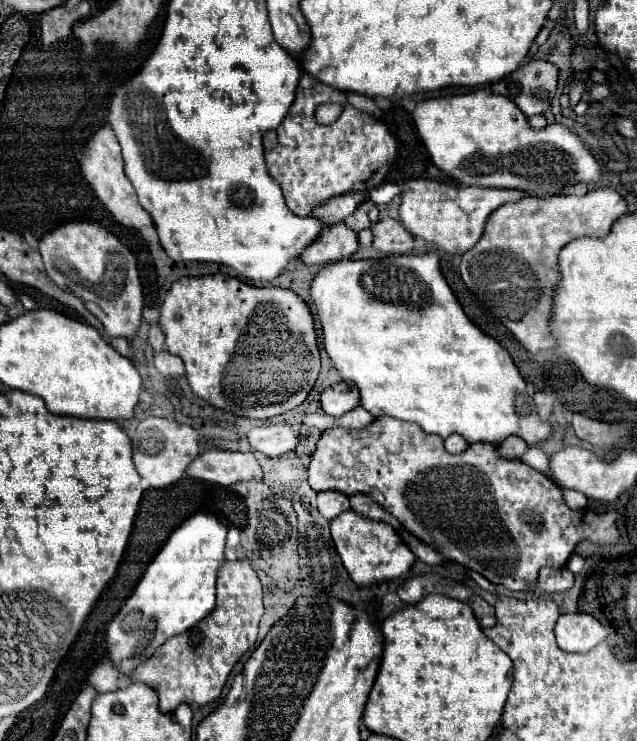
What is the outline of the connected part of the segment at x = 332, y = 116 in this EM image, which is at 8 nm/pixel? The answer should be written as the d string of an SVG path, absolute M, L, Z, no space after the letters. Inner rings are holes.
M321 105L321 117L316 117L316 120L321 124L331 124L342 113L343 108L341 106L336 109L325 108L325 105Z

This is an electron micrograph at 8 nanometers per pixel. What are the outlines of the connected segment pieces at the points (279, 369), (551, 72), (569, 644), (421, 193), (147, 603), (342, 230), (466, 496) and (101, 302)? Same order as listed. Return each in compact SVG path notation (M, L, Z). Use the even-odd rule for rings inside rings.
M186 276L176 280L160 308L166 350L180 356L192 392L214 406L252 420L300 406L320 372L318 340L306 302L284 288L254 288L238 278Z
M532 60L526 66L518 68L514 72L514 78L504 78L496 82L492 86L492 92L510 98L526 116L534 116L534 114L544 114L550 108L550 102L556 94L556 86L558 86L558 68L546 60Z
M574 612L562 614L556 624L556 640L564 652L588 652L606 640L606 628L592 616Z
M428 178L408 180L402 188L400 220L404 228L414 236L434 246L436 250L456 256L470 250L482 236L486 218L506 202L516 202L524 198L524 192L508 190L490 190L490 188L472 188L460 184L445 184Z
M198 512L172 532L168 542L148 564L142 578L134 586L132 594L124 600L122 608L118 610L118 614L112 618L108 626L108 654L114 660L114 664L120 666L124 674L128 674L132 668L142 664L144 660L148 660L152 652L156 652L156 648L162 646L168 638L192 628L194 624L198 624L202 618L206 618L214 610L216 578L224 564L224 550L226 550L226 526L212 514Z
M344 222L334 224L312 244L312 248L304 250L304 256L300 258L304 264L316 264L324 266L328 262L336 262L342 258L350 258L358 250L358 238L356 232L346 228Z
M390 416L376 418L364 430L324 430L314 454L310 456L308 482L316 492L336 490L348 498L356 494L368 496L372 502L396 516L398 522L420 542L432 544L432 548L448 560L462 564L486 576L490 582L502 584L514 592L532 590L540 568L566 566L576 544L582 540L596 546L614 546L620 540L616 524L618 512L610 510L598 514L588 508L572 512L564 504L562 492L552 478L530 468L518 458L504 458L496 444L476 442L462 454L452 456L446 452L440 436L428 436L426 432L420 432L416 424L392 420Z
M66 222L40 240L40 254L48 276L60 288L80 298L84 306L102 322L110 338L126 338L132 342L138 336L144 308L142 284L136 258L116 236L94 222Z

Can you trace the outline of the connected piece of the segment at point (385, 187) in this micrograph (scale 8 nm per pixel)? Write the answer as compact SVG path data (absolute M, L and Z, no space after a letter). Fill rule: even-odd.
M385 181L378 188L373 188L369 191L370 199L377 205L387 204L400 194L399 185L389 181Z

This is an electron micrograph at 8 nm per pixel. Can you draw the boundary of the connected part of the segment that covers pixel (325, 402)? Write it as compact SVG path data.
M344 380L326 388L320 396L320 406L328 416L342 416L358 406L356 386Z

